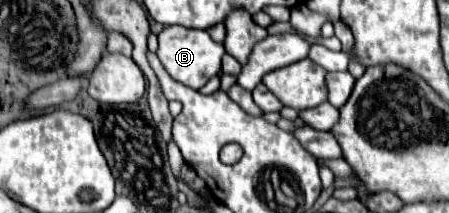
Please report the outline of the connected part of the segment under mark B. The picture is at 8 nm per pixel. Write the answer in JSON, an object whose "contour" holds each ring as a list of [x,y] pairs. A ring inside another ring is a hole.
{"contour":[[[164,27],[158,33],[158,59],[164,65],[164,69],[168,71],[168,75],[172,75],[172,79],[176,79],[178,83],[192,87],[192,89],[200,89],[208,83],[208,79],[212,79],[214,75],[220,73],[222,67],[222,55],[224,55],[224,45],[212,41],[212,37],[206,31],[192,31],[186,27]]]}

